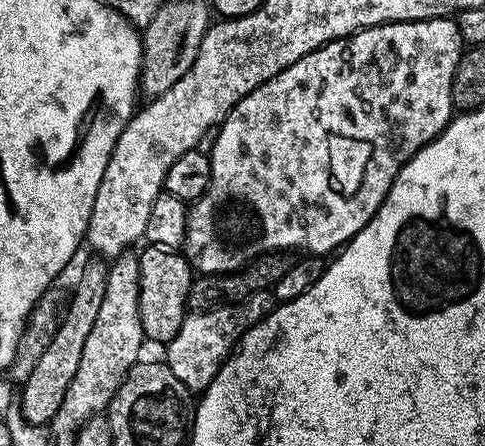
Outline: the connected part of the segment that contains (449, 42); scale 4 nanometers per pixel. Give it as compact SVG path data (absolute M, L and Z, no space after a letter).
M447 16L447 17L444 17L444 18L429 18L429 19L428 19L428 20L420 20L420 21L419 21L419 22L386 22L386 23L385 23L385 24L383 24L383 26L369 26L369 28L368 28L368 29L367 29L367 30L360 30L360 31L358 31L358 33L356 33L356 34L351 34L351 35L350 35L350 37L348 37L348 38L344 38L344 39L341 39L341 40L339 40L339 41L337 41L337 42L330 42L330 43L329 43L329 44L328 44L328 45L326 45L326 46L322 46L322 47L321 47L321 48L320 48L320 49L319 49L319 50L313 50L313 51L312 51L312 52L308 52L308 56L304 56L304 57L303 57L303 58L301 58L301 59L300 59L300 60L296 60L296 64L292 64L292 65L291 65L291 66L289 66L289 67L288 67L288 68L284 68L284 69L283 69L283 70L281 70L281 71L280 71L280 73L278 73L278 74L277 74L277 76L276 76L276 77L274 77L274 78L273 78L273 79L272 79L272 80L268 80L268 81L267 81L267 82L265 82L265 83L264 83L264 84L260 84L260 85L259 85L259 86L257 86L257 87L256 87L256 89L255 89L255 90L253 90L253 92L252 92L252 93L250 93L250 94L249 94L249 95L248 95L248 96L244 96L244 97L243 97L243 98L242 98L242 99L240 99L240 101L238 101L238 102L237 102L237 104L235 104L235 106L234 106L234 107L233 107L233 108L232 108L232 112L231 112L231 113L230 113L230 115L229 115L229 116L228 116L228 117L227 117L227 118L225 118L225 119L224 119L224 121L222 121L222 125L221 125L221 126L219 126L219 127L217 127L217 130L216 130L216 133L215 133L215 134L214 134L214 135L213 135L213 138L214 138L214 137L215 137L215 138L214 138L214 143L212 143L212 144L211 144L211 146L208 146L208 153L209 153L209 156L210 156L210 179L209 179L209 180L208 180L208 188L207 188L207 189L206 189L206 190L205 190L205 192L203 192L203 194L202 194L202 195L201 195L201 196L200 196L200 197L199 197L199 198L198 198L198 199L197 199L197 200L195 200L195 201L194 201L194 203L193 203L193 204L192 204L192 205L191 205L191 206L190 206L190 207L189 207L189 210L188 210L188 213L187 213L187 216L186 216L186 240L185 240L185 243L184 243L184 253L185 253L185 255L186 255L186 261L187 261L187 262L189 262L189 263L190 263L190 265L191 265L191 267L193 267L193 269L194 269L194 270L195 270L195 271L197 271L197 273L198 273L198 274L199 274L199 275L203 275L203 274L230 274L230 273L231 273L231 272L232 272L232 271L233 271L233 270L241 270L241 269L242 269L242 267L243 267L243 266L245 266L245 265L246 265L246 263L248 263L248 262L253 262L253 261L254 261L254 259L256 259L256 258L259 258L259 257L260 257L260 256L261 256L261 254L268 254L268 253L271 253L271 252L295 252L295 251L294 251L294 250L302 250L302 251L298 251L298 252L305 252L305 253L306 253L306 254L307 254L307 255L310 255L310 256L326 256L326 253L328 253L328 252L329 252L329 250L334 250L334 249L335 249L335 250L334 250L334 251L337 251L337 250L338 250L338 249L339 249L339 248L342 248L342 247L345 247L345 245L346 245L346 243L347 243L347 242L349 242L349 241L350 241L350 239L351 239L351 238L355 238L355 236L356 236L356 235L357 235L357 234L358 234L358 233L360 233L360 231L361 231L361 230L363 230L363 228L365 228L365 227L366 227L366 225L368 225L368 224L369 224L369 222L370 222L370 221L371 221L371 220L372 220L372 216L373 216L373 215L374 215L374 214L375 214L375 212L376 212L376 211L378 211L378 210L379 210L379 209L380 209L380 208L381 208L381 207L382 207L382 202L383 202L383 200L385 200L385 199L386 199L386 193L387 193L387 192L389 192L389 191L390 191L390 189L391 189L391 188L392 188L392 184L393 184L393 183L394 183L394 181L395 181L395 180L396 180L396 176L397 176L397 175L398 175L398 173L400 173L400 172L401 172L401 170L402 170L402 168L403 168L403 166L405 166L405 165L406 165L406 161L407 161L407 160L409 160L409 159L410 159L410 158L411 158L411 157L412 157L412 155L413 155L413 154L415 154L415 153L416 153L416 152L420 152L420 151L421 151L421 150L423 150L423 148L424 148L424 147L425 147L425 146L427 146L427 144L428 144L428 143L429 143L429 142L431 142L431 141L432 141L432 139L433 139L433 138L437 138L437 137L438 137L438 135L439 135L439 134L441 134L441 133L442 133L442 131L443 131L443 130L445 130L445 129L446 129L446 127L447 127L447 126L449 126L449 125L450 125L450 123L451 123L451 121L452 121L452 113L451 113L451 114L450 114L450 110L451 110L451 111L453 111L453 110L454 110L454 109L455 109L455 105L454 105L454 101L453 101L453 100L452 100L452 76L453 76L453 75L454 75L454 73L455 73L455 72L456 72L456 64L457 64L457 63L458 63L458 62L459 62L459 61L460 61L460 60L461 60L461 58L462 58L462 56L463 56L463 53L464 53L464 43L463 43L463 41L462 41L462 37L461 37L461 36L460 36L460 32L459 32L459 31L458 31L458 24L457 24L457 21L455 21L455 19L454 19L454 18L453 18L453 17L450 17L450 16Z

